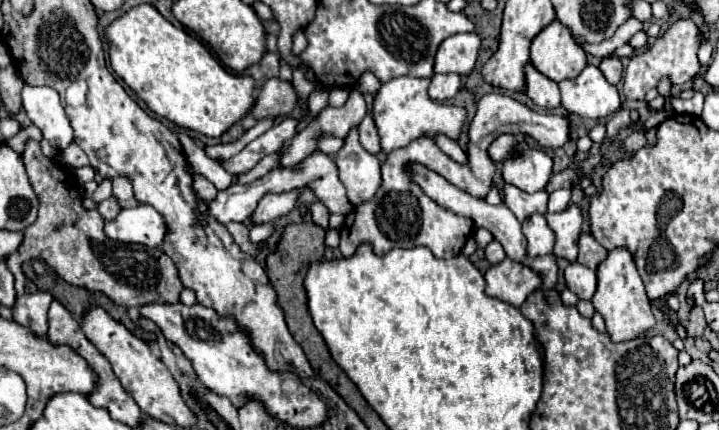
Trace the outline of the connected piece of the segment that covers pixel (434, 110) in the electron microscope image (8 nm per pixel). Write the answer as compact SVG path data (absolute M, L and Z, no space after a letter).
M400 76L400 78L392 78L390 82L382 84L380 90L374 94L372 118L374 118L374 124L378 128L384 152L408 146L412 140L420 138L422 134L432 136L436 132L442 132L452 140L456 140L460 136L466 110L464 108L452 108L452 106L430 100L430 96L426 92L428 86L430 86L430 78Z

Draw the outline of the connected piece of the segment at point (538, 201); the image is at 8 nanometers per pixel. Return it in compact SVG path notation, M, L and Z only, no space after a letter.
M504 184L504 204L510 208L510 212L522 222L528 216L532 216L534 212L546 214L546 204L548 204L548 194L544 190L536 192L536 194L526 194L522 190L518 190L516 186Z

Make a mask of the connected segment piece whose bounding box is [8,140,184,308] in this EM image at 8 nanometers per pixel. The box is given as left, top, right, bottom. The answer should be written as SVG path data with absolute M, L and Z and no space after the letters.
M28 140L22 152L22 160L26 166L26 174L30 178L30 184L34 188L34 192L40 198L40 210L38 210L38 218L34 224L30 224L24 230L24 242L18 248L18 254L12 254L8 258L8 268L12 270L12 274L16 276L16 286L18 286L18 274L20 274L20 264L32 258L40 258L44 260L62 280L66 280L72 286L80 286L92 292L102 292L106 294L114 304L120 306L142 306L148 302L178 302L178 296L182 292L182 282L178 278L176 266L174 262L160 250L160 248L148 248L142 244L124 244L124 242L114 242L110 238L104 236L102 228L104 228L104 220L96 210L84 210L82 208L82 200L80 200L80 192L76 186L74 176L58 164L54 164L52 160L44 158L40 152L38 142Z

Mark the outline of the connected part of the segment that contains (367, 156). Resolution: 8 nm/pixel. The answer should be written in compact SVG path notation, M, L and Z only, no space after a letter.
M350 128L350 134L344 138L342 150L336 154L336 166L348 200L354 206L368 202L376 194L382 182L380 162L358 142L358 128Z

